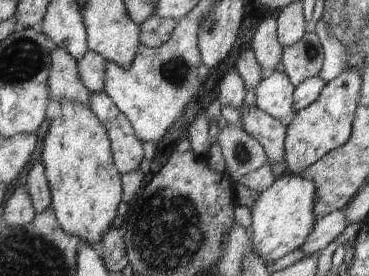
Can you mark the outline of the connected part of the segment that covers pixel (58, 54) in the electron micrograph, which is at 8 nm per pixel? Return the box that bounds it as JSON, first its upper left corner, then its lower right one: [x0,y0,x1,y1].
[47,46,90,107]

